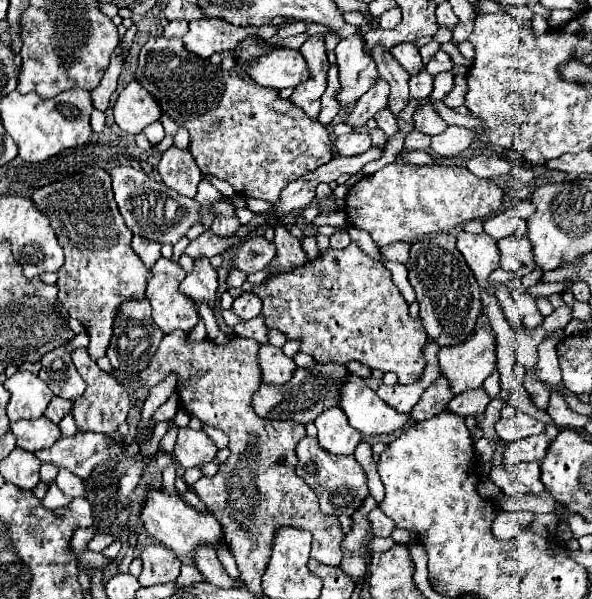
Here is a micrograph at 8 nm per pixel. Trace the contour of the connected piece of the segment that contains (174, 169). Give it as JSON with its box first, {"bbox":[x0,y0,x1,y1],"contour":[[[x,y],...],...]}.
{"bbox":[158,145,202,197],"contour":[[[172,145],[162,153],[162,159],[158,163],[158,173],[164,185],[172,187],[174,191],[186,197],[196,195],[196,187],[202,179],[202,171],[198,169],[196,159],[190,153],[190,147],[182,151],[176,145]]]}

